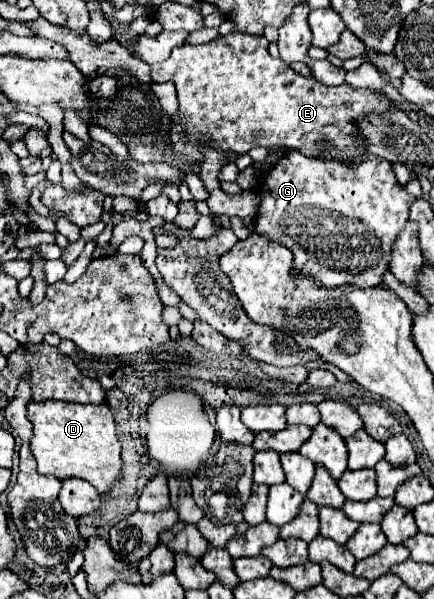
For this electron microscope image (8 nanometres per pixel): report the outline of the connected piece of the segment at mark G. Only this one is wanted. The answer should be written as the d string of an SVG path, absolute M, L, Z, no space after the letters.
M298 151L294 153L286 153L268 173L266 177L266 183L260 185L260 209L256 213L256 231L258 233L266 233L272 241L282 241L282 245L286 245L292 253L294 253L294 269L298 275L310 275L318 281L322 281L324 287L340 287L340 285L356 285L360 289L366 289L366 287L378 287L380 281L382 281L382 275L386 273L388 269L388 261L390 261L390 253L392 253L392 245L394 245L394 239L396 235L400 233L402 225L408 221L408 213L410 213L410 205L414 203L414 195L408 195L404 191L404 187L396 181L396 175L392 171L392 163L382 159L382 157L376 157L376 155L370 155L370 153L364 153L362 159L358 163L348 163L348 161L334 161L334 159L322 159L322 157L306 157Z

